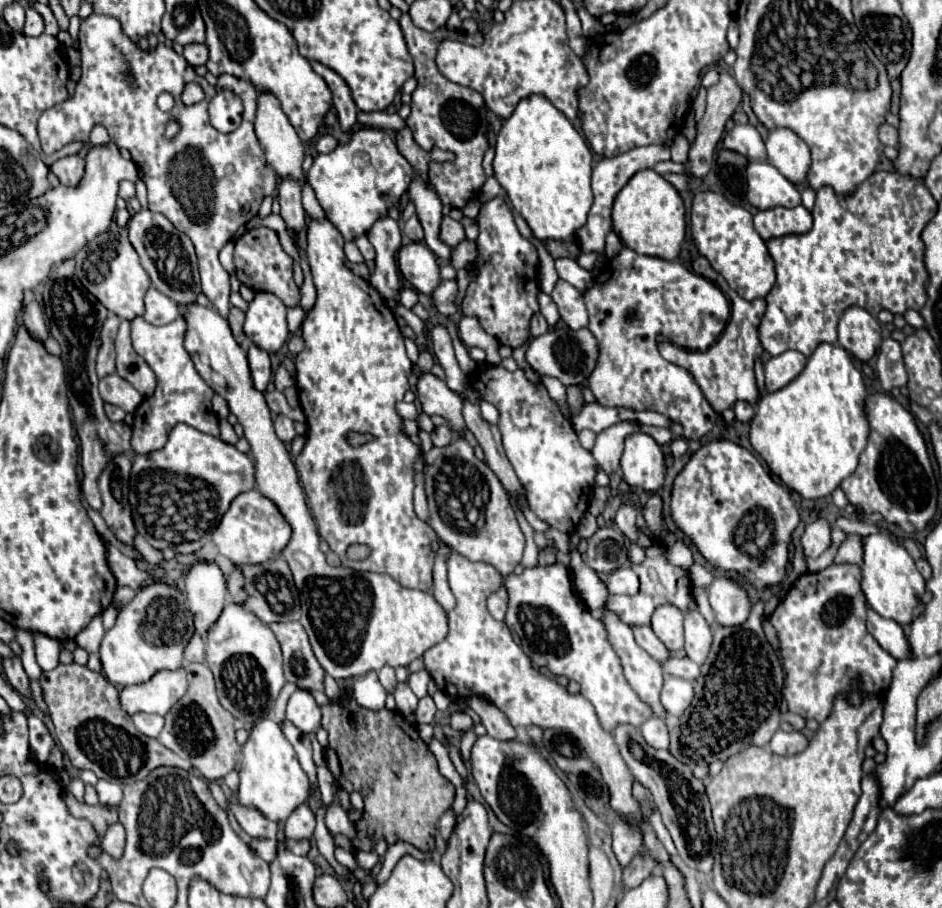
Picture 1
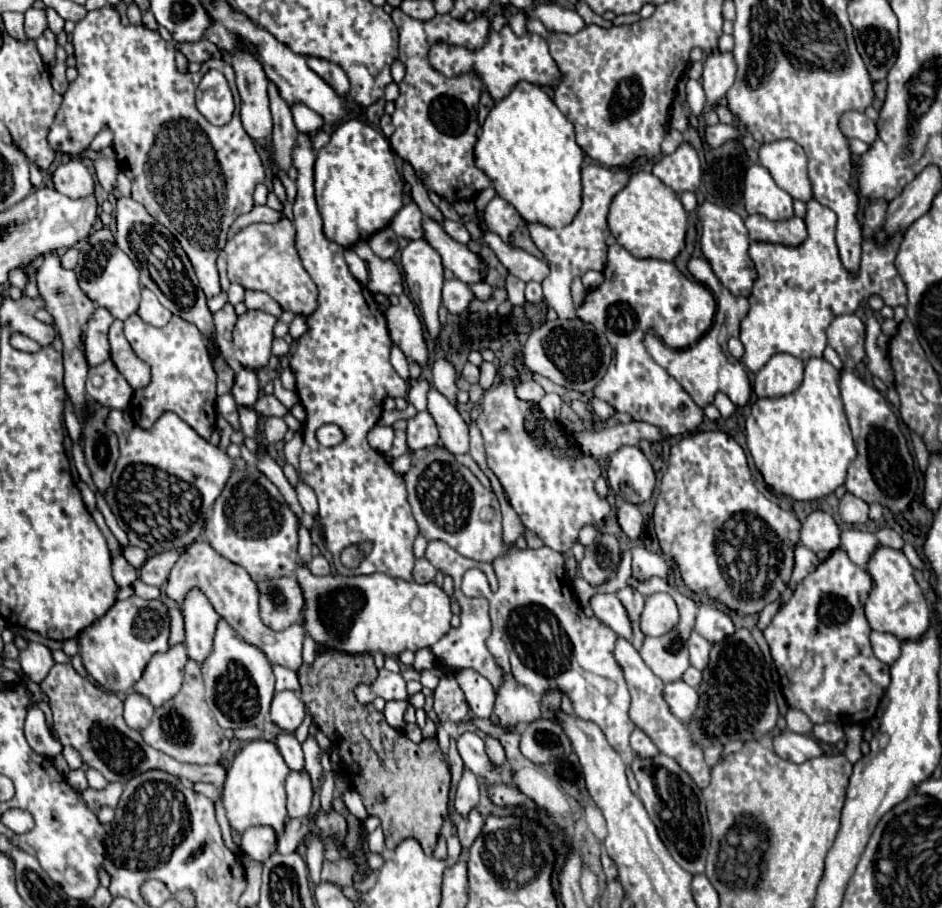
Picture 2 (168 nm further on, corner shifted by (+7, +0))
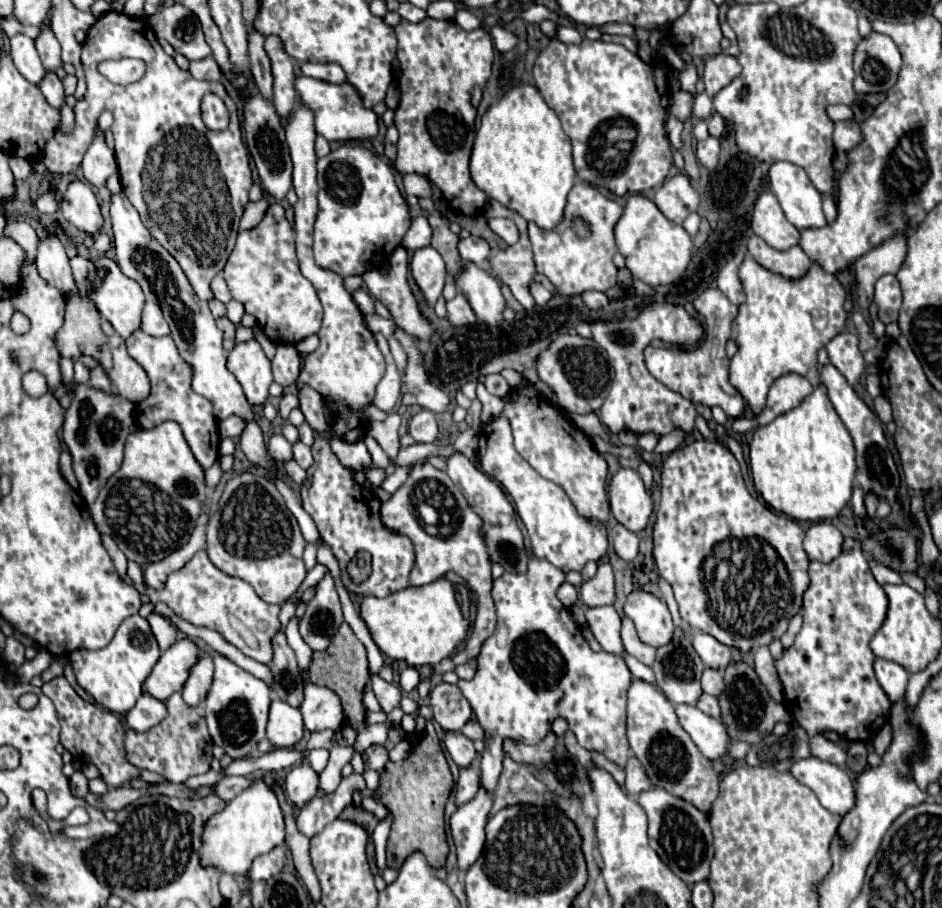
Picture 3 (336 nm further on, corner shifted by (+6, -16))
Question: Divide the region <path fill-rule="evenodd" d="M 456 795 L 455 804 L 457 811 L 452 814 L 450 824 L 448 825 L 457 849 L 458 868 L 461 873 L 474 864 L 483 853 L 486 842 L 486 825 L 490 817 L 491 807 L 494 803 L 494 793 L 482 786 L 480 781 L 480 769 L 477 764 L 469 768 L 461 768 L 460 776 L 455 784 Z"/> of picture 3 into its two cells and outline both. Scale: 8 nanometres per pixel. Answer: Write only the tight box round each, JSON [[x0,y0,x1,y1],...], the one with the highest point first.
[[455,764,480,808],[448,784,494,873]]

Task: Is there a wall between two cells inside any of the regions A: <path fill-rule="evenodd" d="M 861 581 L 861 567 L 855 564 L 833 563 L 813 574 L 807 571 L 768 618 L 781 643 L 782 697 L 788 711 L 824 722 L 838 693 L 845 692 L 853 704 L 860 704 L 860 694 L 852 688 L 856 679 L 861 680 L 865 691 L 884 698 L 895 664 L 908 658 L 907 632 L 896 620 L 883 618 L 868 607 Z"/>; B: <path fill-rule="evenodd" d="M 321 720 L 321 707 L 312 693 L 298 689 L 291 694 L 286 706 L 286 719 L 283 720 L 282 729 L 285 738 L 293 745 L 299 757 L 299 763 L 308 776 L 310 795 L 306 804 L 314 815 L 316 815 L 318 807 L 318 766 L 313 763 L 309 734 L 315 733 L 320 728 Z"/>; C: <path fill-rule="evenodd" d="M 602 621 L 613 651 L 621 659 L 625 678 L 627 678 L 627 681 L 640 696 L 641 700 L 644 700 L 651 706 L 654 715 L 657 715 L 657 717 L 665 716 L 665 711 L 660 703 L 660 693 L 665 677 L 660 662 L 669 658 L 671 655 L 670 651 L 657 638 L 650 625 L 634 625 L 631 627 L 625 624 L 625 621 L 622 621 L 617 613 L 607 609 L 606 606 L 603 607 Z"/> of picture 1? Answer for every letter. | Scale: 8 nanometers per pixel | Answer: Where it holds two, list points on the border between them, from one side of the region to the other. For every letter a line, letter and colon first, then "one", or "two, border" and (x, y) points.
A: two, border (868, 607), (865, 610), (866, 629), (897, 660)
B: two, border (285, 719), (290, 720), (308, 734)
C: two, border (632, 627), (634, 639), (659, 662)

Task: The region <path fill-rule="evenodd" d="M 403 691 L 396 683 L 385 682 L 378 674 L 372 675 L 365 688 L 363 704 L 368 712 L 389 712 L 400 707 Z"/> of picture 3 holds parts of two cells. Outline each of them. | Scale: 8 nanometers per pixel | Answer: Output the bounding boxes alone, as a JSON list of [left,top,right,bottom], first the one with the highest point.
[[369,674,404,714],[363,684,383,712]]

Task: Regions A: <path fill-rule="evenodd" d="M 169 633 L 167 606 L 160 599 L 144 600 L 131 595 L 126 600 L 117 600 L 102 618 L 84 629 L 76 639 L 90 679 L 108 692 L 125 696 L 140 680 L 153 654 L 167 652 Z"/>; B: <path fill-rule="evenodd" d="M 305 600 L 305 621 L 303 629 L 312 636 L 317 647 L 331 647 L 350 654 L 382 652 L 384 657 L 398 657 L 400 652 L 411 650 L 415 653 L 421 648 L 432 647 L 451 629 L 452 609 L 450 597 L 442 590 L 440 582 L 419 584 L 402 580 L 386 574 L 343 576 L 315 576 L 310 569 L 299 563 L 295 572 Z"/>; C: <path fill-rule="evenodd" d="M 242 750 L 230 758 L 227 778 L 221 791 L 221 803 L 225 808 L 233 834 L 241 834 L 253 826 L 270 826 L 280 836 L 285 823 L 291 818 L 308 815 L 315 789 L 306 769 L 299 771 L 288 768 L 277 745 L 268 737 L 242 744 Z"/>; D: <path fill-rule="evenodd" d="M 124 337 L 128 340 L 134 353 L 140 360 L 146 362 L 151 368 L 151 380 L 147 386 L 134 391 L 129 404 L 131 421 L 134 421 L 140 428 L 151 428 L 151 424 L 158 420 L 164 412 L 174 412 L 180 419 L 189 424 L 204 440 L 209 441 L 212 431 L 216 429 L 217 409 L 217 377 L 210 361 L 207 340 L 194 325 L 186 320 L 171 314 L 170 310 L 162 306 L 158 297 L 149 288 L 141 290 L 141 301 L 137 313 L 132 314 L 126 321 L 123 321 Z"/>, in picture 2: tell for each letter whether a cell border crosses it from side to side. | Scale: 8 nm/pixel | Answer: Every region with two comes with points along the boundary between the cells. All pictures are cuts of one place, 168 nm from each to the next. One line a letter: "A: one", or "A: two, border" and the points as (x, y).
A: one
B: one
C: two, border (290, 768), (285, 777), (284, 784), (286, 813), (289, 818)
D: two, border (136, 313), (147, 323), (156, 326), (163, 325), (173, 315)

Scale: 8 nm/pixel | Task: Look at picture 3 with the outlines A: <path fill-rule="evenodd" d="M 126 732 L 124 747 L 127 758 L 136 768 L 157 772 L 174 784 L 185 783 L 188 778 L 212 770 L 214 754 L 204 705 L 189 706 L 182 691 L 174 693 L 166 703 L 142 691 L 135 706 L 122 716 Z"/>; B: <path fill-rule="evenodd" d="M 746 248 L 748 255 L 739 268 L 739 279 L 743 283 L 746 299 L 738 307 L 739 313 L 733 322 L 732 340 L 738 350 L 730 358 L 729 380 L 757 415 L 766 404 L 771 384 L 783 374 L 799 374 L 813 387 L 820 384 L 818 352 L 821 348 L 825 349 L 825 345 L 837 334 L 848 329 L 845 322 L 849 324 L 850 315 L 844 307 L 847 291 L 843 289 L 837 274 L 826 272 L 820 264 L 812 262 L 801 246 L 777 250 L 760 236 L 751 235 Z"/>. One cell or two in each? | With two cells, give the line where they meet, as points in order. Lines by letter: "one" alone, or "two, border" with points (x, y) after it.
A: two, border (166, 703), (166, 713), (160, 722), (142, 732), (130, 728), (126, 729)
B: two, border (748, 255), (768, 269), (792, 278), (803, 275), (812, 262)

